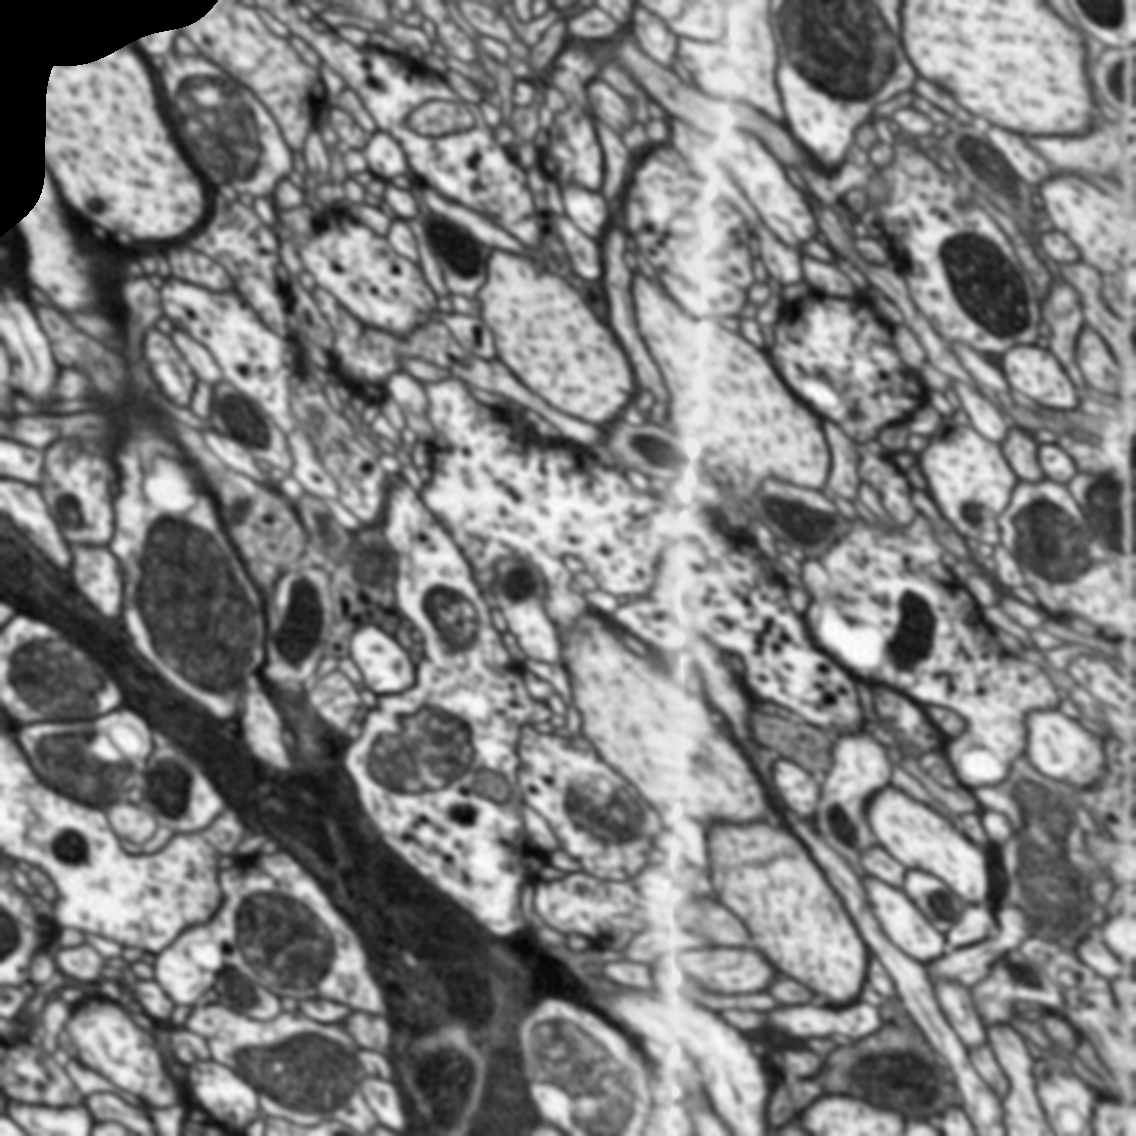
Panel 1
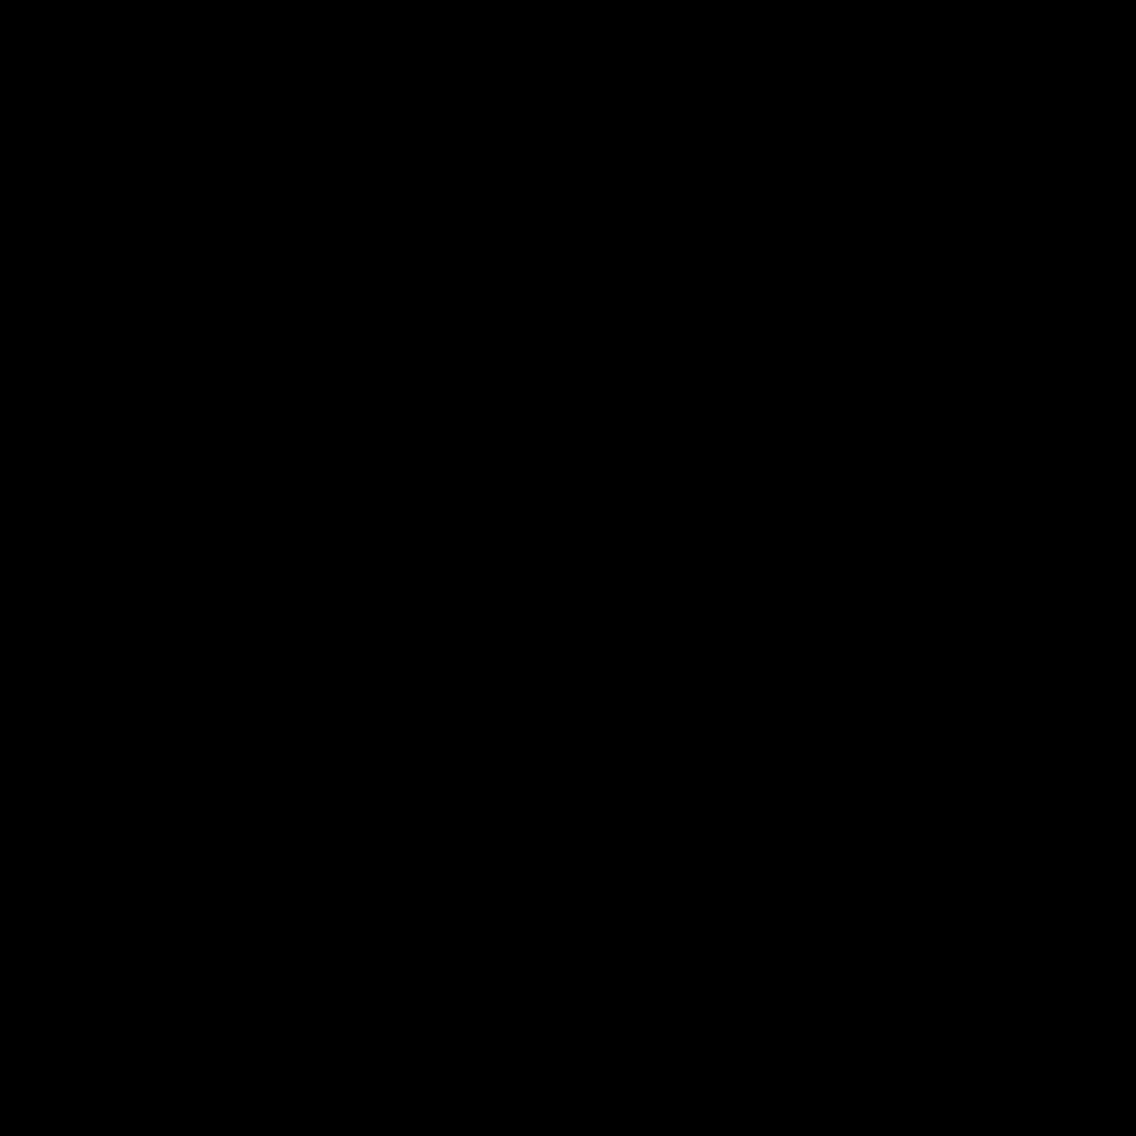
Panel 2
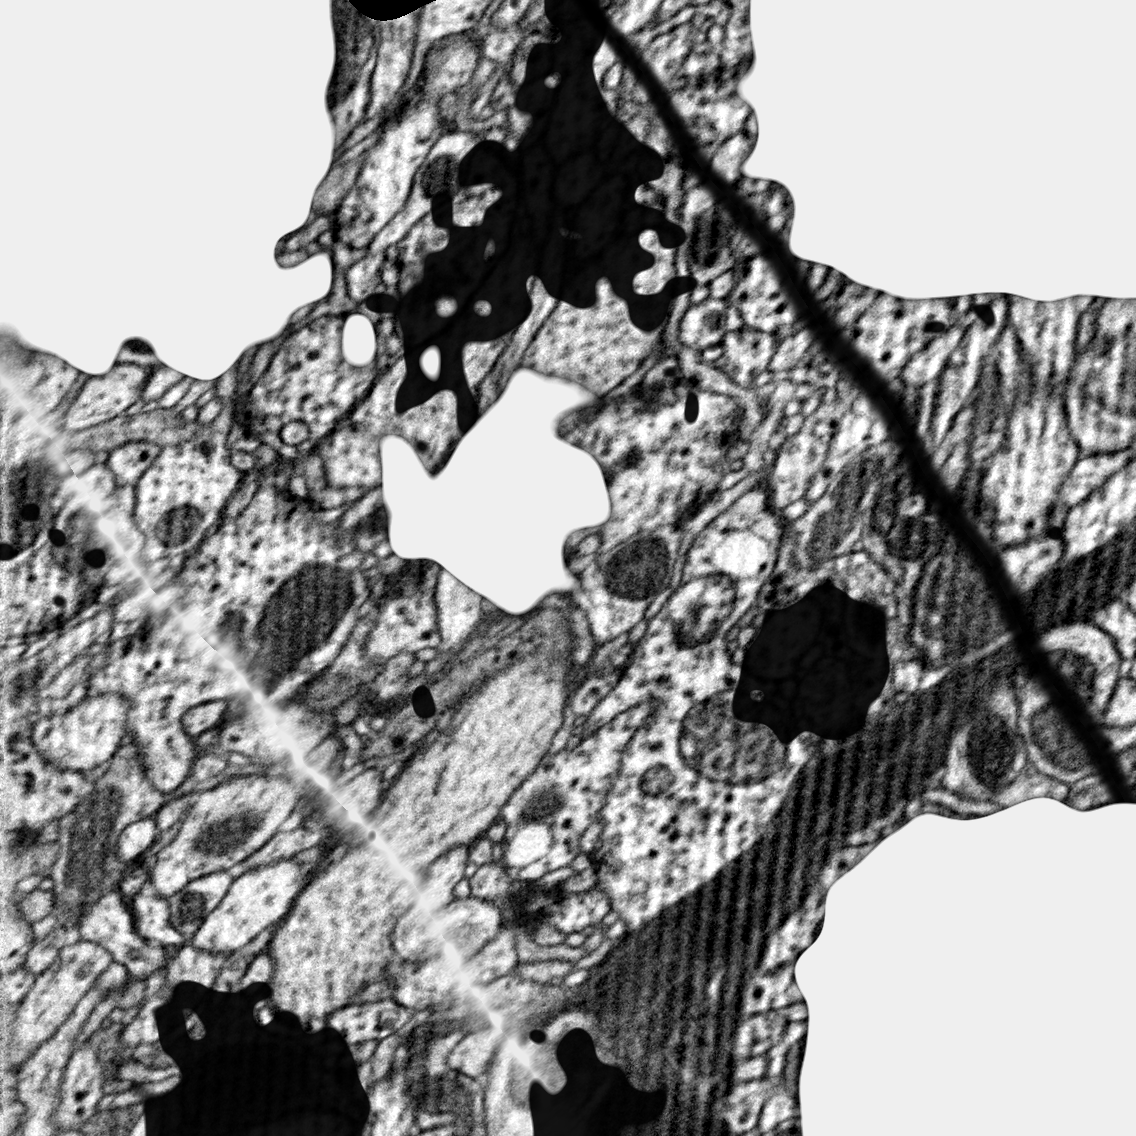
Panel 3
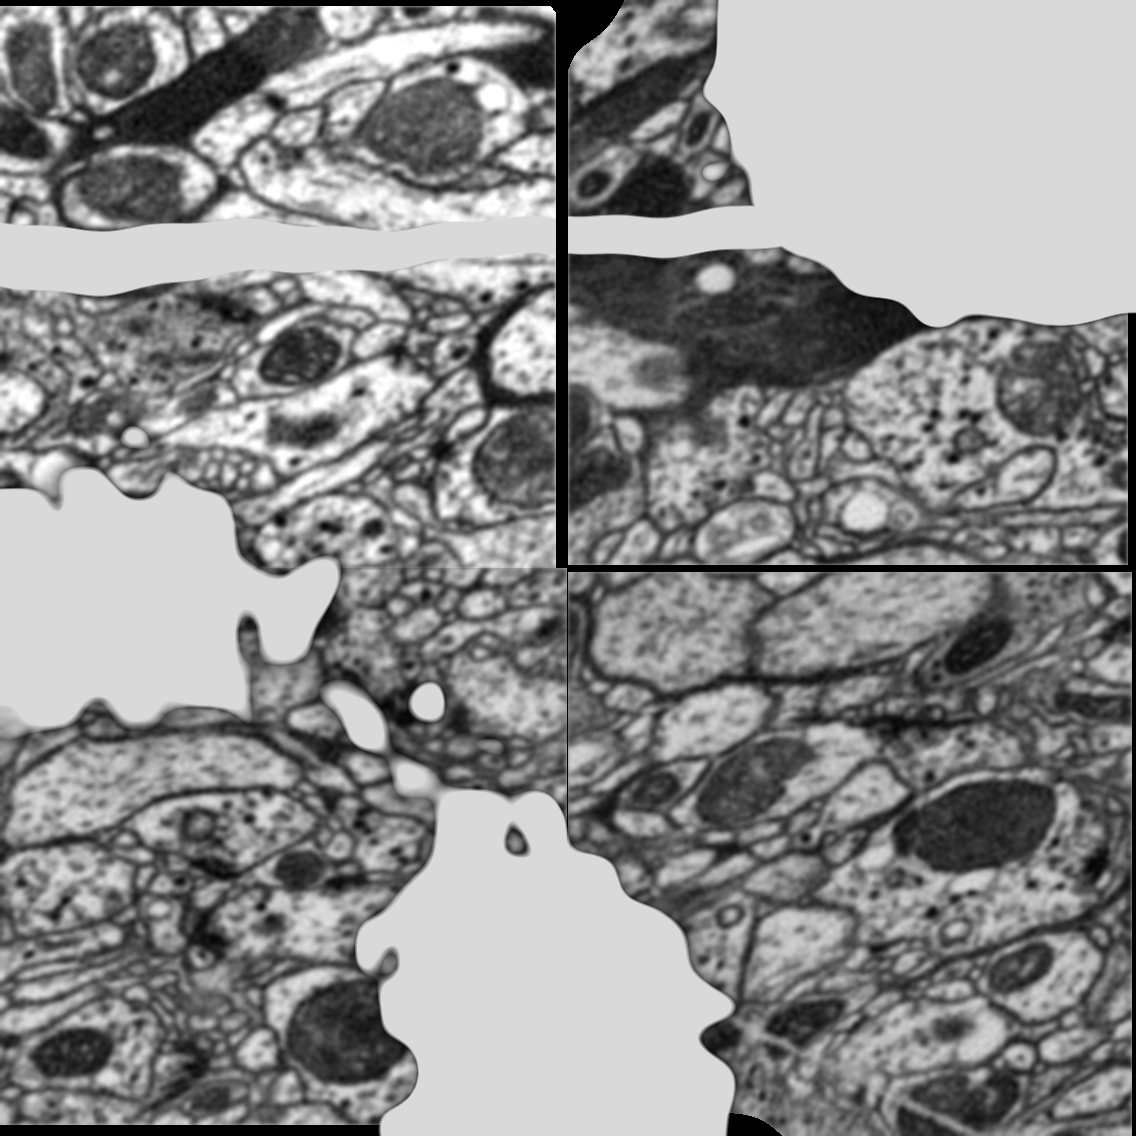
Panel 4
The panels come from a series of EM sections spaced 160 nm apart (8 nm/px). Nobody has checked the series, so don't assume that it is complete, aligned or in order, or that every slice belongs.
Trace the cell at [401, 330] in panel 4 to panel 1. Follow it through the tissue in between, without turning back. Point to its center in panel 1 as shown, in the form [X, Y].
[196, 356]

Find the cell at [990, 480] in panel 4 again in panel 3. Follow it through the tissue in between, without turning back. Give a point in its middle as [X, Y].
[568, 789]

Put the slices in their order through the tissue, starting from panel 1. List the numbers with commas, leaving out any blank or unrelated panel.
1, 3, 4

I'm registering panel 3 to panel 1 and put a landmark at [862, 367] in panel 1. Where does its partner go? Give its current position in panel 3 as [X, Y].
[283, 386]

